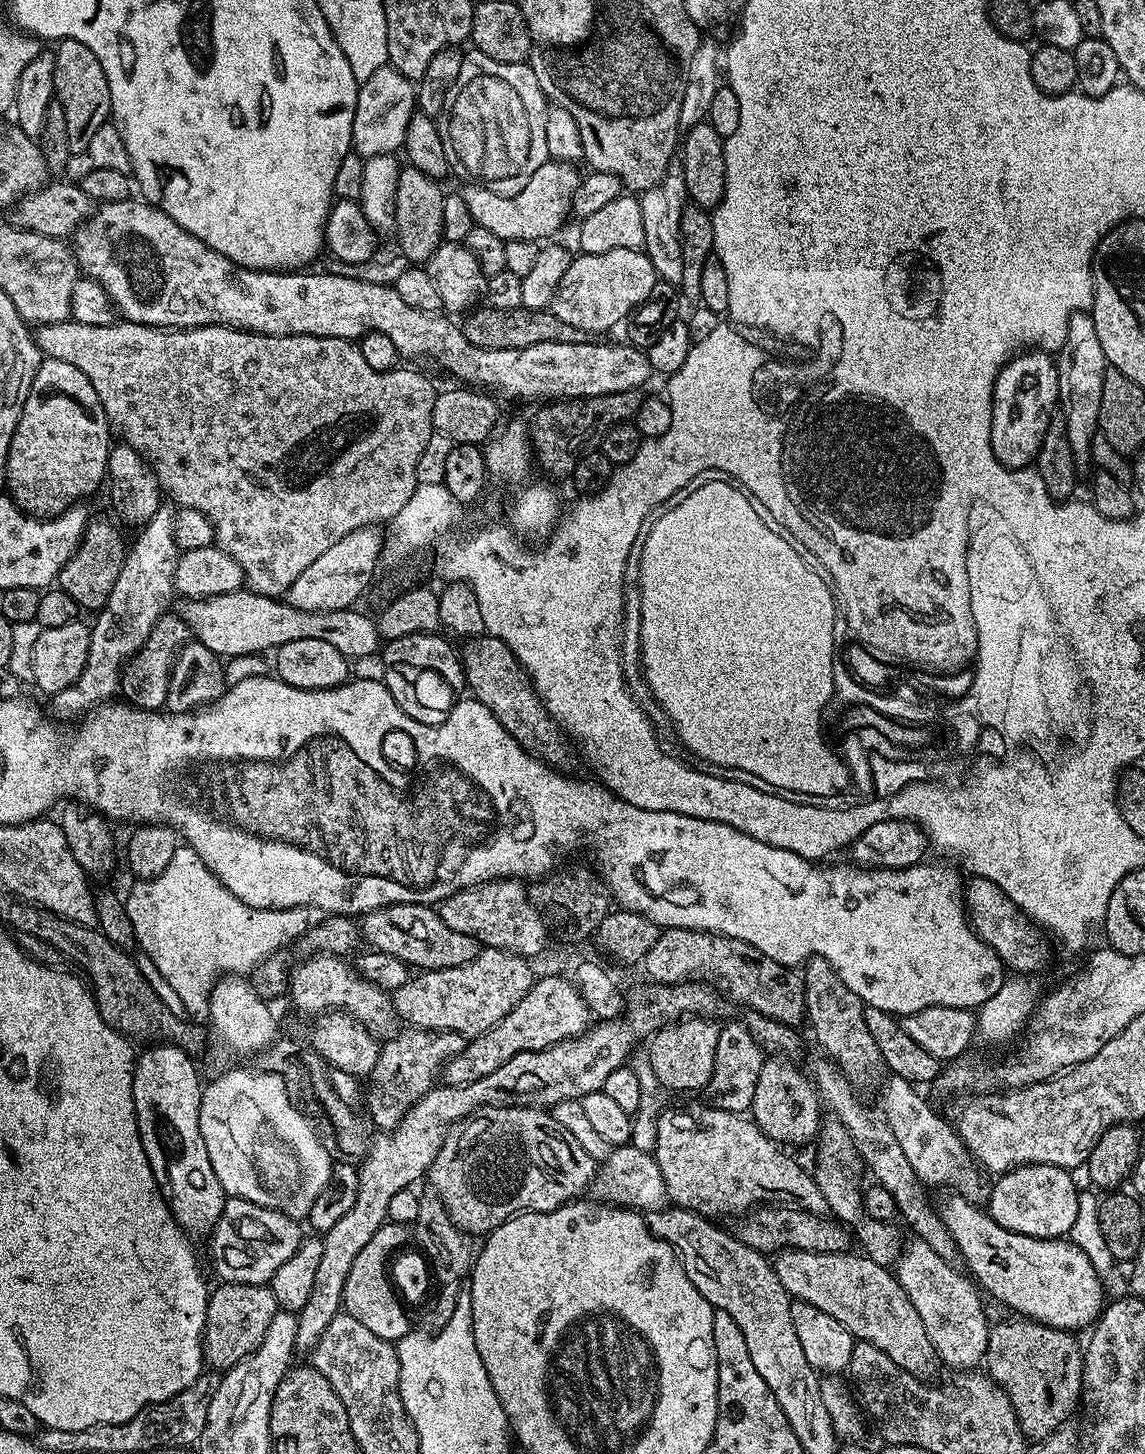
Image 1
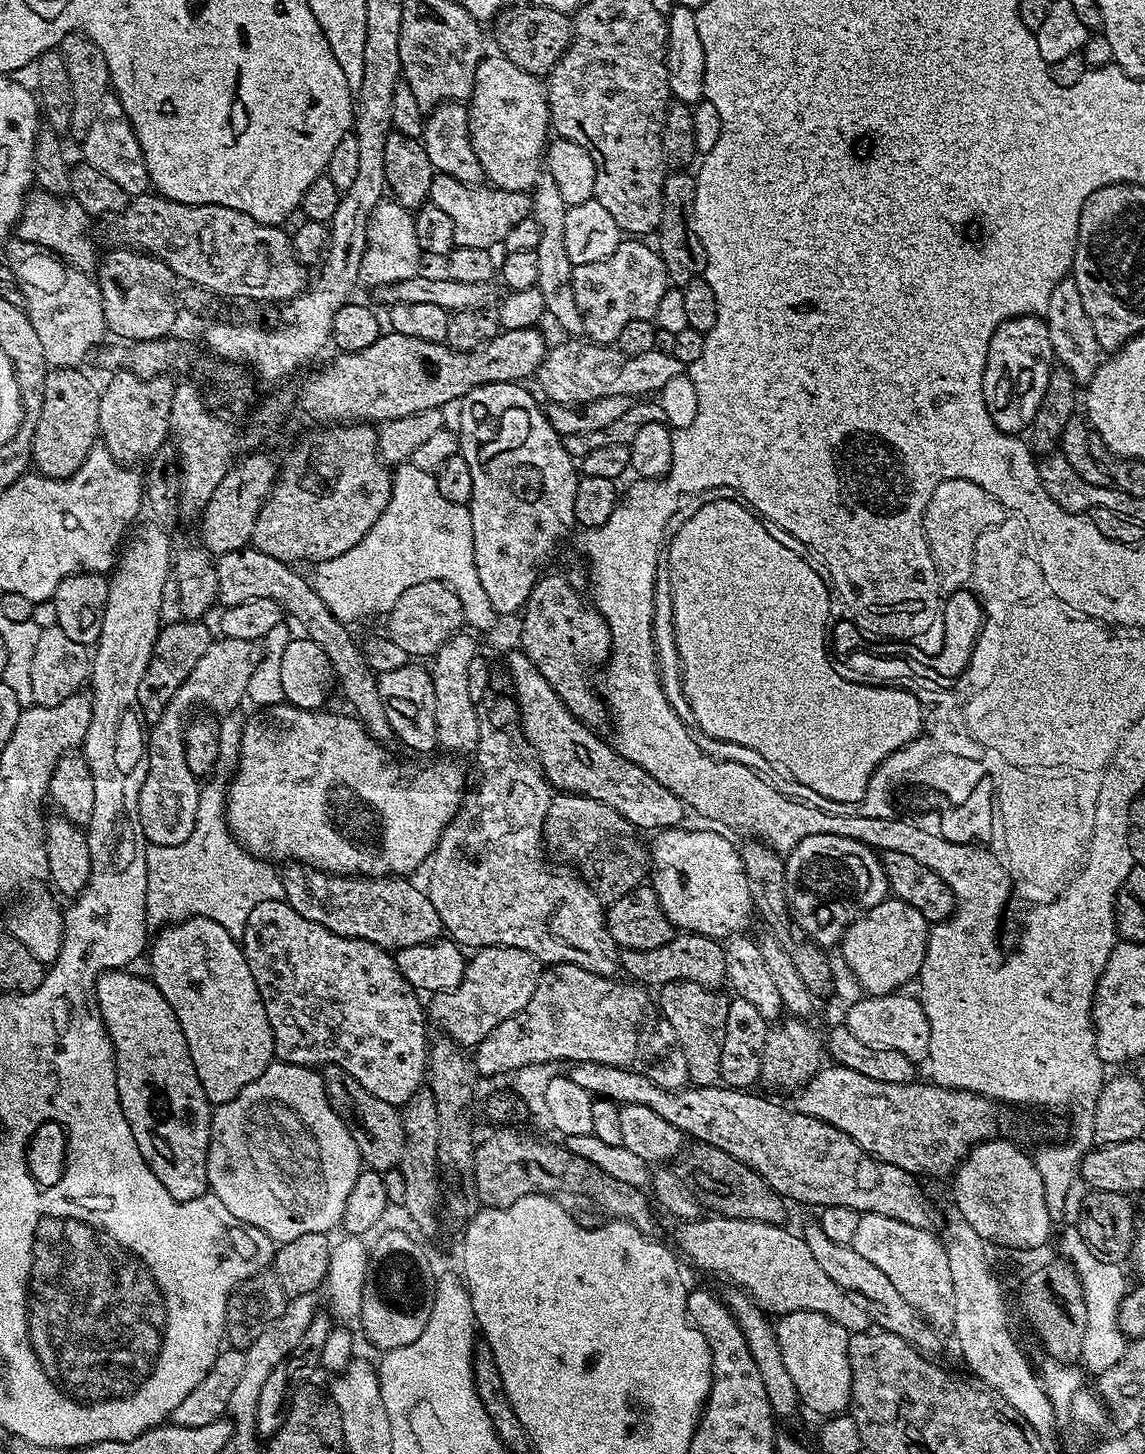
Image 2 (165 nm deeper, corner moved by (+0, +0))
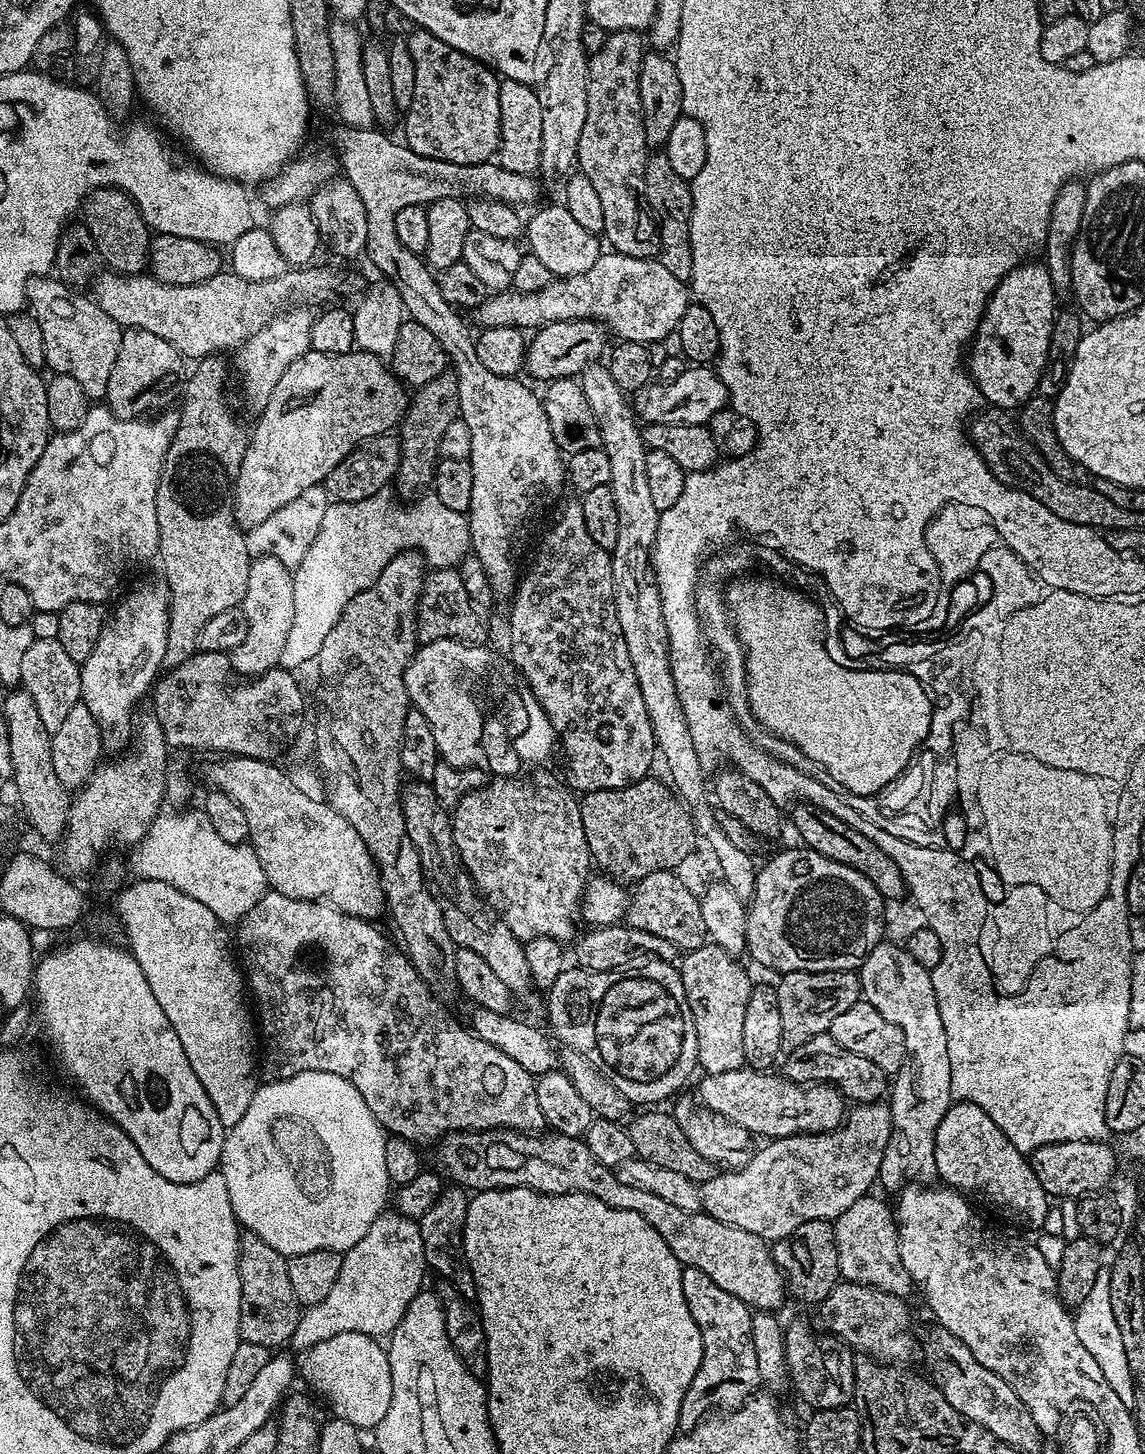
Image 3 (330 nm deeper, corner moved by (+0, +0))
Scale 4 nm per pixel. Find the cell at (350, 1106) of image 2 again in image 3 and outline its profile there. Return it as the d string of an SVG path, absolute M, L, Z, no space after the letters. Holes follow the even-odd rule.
M491 1128L485 1132L450 1132L435 1145L436 1160L441 1164L443 1175L465 1190L485 1192L491 1188L533 1188L545 1196L557 1196L567 1192L585 1192L587 1196L598 1198L598 1202L606 1202L606 1206L618 1210L630 1210L634 1214L642 1214L658 1234L662 1234L662 1242L670 1246L674 1258L684 1268L702 1270L702 1274L714 1281L726 1294L734 1294L753 1310L776 1310L786 1297L784 1275L772 1261L772 1249L769 1241L750 1234L750 1230L738 1230L734 1226L726 1226L712 1216L699 1212L683 1212L678 1206L666 1202L666 1198L658 1198L658 1194L649 1194L647 1190L638 1190L635 1186L625 1186L618 1182L615 1171L607 1168L594 1154L590 1154L590 1146L584 1144L578 1136L561 1136L559 1134L533 1134L531 1132L515 1132L513 1128Z

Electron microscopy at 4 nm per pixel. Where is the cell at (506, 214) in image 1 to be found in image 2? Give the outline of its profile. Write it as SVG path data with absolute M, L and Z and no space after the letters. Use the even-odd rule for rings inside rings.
M439 174L434 176L430 184L428 200L434 206L438 206L438 210L443 210L450 217L450 222L454 222L454 242L458 248L474 246L475 248L491 249L492 244L499 245L506 238L506 234L510 234L510 230L514 226L518 226L518 222L529 219L532 210L532 197L528 192L507 192L491 186L463 184L458 182L458 178Z

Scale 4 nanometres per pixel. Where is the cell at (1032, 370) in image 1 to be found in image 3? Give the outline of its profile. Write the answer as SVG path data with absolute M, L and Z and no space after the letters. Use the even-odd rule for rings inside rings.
M1040 262L1018 265L1014 270L1010 270L1010 274L1006 274L1006 278L1002 278L1002 282L998 282L998 286L992 291L992 297L984 308L984 316L976 327L976 334L972 337L970 351L966 356L967 371L979 386L981 397L991 407L1016 410L1037 395L1040 376L1044 373L1048 361L1050 334L1058 311L1056 300L1058 293L1054 290L1054 282L1050 282L1048 269Z

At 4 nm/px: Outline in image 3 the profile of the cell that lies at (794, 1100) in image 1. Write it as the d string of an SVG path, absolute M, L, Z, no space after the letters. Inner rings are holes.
M785 972L779 977L780 984L775 985L778 994L778 1014L782 1014L782 1049L791 1050L802 1046L802 1042L810 1042L810 1038L815 1036L823 1036L829 1031L834 1022L834 1018L838 1018L838 1014L842 1014L842 1010L850 1010L850 1006L861 1003L862 993L860 988L860 978L856 972Z

